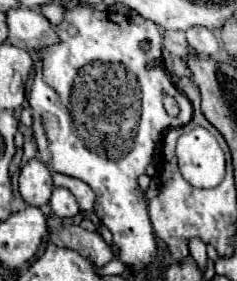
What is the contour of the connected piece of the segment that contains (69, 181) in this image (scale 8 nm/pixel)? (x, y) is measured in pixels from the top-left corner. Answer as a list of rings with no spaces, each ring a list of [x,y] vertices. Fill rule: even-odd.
[[[53,174],[53,186],[63,186],[63,188],[71,190],[71,194],[77,198],[79,208],[83,212],[87,212],[87,210],[93,208],[95,194],[93,194],[93,190],[83,180],[73,178],[73,176],[67,176],[67,174]]]

